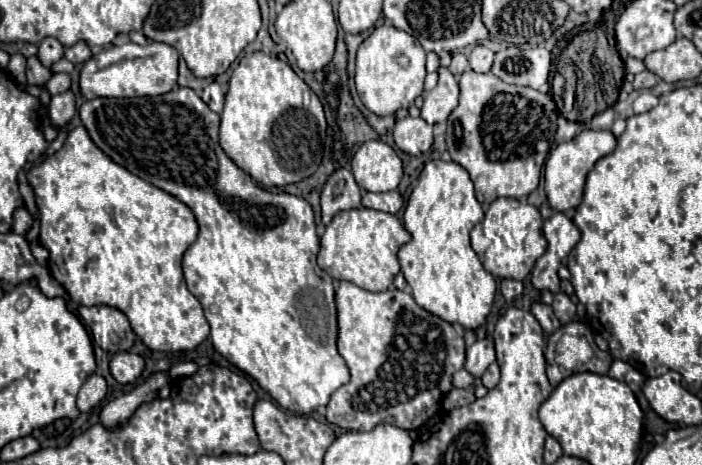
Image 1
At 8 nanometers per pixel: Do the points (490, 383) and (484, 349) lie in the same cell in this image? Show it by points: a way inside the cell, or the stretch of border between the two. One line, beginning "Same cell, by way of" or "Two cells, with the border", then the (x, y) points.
Two cells, with the border (480, 382), (482, 375), (486, 372), (486, 369), (488, 369), (488, 367), (492, 363), (496, 362)

